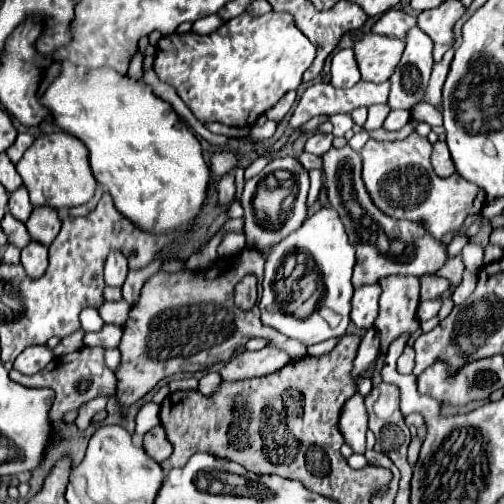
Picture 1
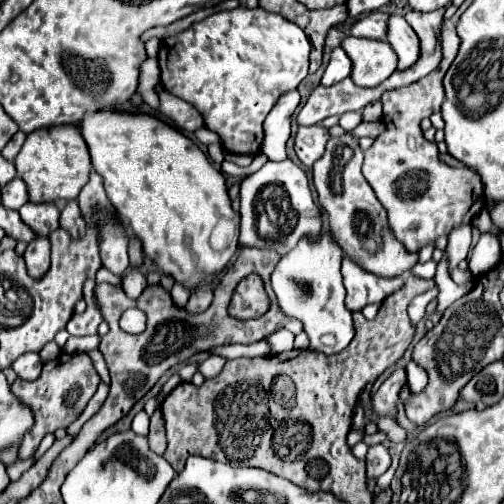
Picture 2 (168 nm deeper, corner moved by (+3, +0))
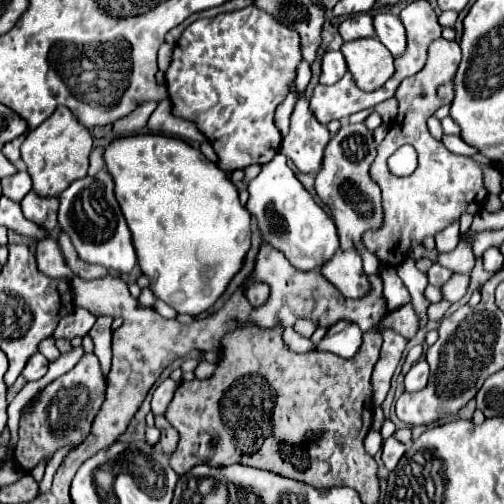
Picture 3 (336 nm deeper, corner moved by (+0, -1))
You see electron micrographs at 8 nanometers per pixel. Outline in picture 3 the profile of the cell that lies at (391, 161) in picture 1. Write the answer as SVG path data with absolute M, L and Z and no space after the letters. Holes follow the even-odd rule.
M438 38L428 48L426 66L402 80L396 92L396 100L400 102L400 112L392 122L386 138L378 148L378 156L370 166L370 176L378 182L382 190L382 206L384 206L384 226L374 232L364 234L366 250L372 252L380 262L390 266L400 266L412 248L412 242L422 242L426 236L436 236L446 226L460 220L466 208L472 202L482 202L488 192L482 184L482 170L468 156L456 156L444 148L442 142L434 140L426 128L426 120L444 104L450 104L454 98L452 78L460 64L460 46L456 40ZM402 144L410 144L418 152L418 168L414 174L400 178L388 170L388 156L394 154Z

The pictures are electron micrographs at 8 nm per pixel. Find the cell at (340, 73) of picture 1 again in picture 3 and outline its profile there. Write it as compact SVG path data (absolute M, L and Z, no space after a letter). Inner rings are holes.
M326 52L322 58L320 84L326 84L326 86L336 84L346 72L348 72L348 66L346 66L342 52Z

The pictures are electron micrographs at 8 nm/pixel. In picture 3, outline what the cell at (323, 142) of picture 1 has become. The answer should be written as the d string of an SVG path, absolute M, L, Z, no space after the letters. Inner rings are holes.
M300 98L292 114L290 134L283 138L280 152L294 160L299 171L316 175L330 139L327 127L314 118L308 100Z

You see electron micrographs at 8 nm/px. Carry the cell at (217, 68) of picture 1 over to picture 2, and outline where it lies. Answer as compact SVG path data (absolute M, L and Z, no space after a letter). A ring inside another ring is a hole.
M239 5L231 11L213 13L207 19L193 23L183 33L161 41L161 85L169 93L191 103L203 115L205 127L219 135L225 151L235 155L257 155L261 153L263 121L267 113L285 91L297 89L297 85L307 77L309 51L311 43L295 23L277 13L263 11L261 7L249 9Z

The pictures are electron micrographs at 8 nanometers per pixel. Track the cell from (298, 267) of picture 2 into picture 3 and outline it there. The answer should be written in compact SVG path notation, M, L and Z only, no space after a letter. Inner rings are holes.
M352 322L332 324L326 336L316 344L316 350L338 354L340 358L352 358L362 344L362 330Z

